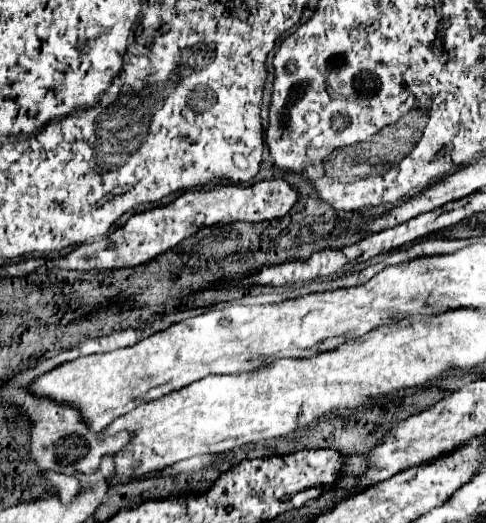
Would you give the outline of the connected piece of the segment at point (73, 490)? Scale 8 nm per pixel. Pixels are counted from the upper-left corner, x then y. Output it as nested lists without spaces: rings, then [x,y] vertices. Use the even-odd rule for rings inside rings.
[[[44,471],[42,477],[50,483],[52,493],[58,493],[58,497],[64,505],[74,501],[74,497],[82,491],[82,483],[72,475],[60,475],[60,473],[54,473],[54,471]]]

